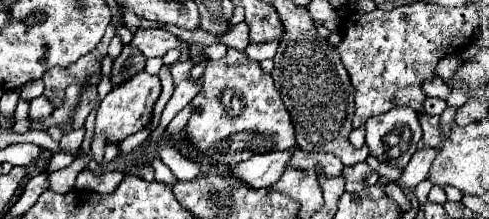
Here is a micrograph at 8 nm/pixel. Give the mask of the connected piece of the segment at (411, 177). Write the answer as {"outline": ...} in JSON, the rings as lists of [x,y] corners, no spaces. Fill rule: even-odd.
{"outline":[[[426,147],[422,151],[416,151],[412,161],[404,167],[404,173],[402,177],[398,179],[400,185],[404,187],[410,187],[414,189],[420,181],[428,179],[428,171],[430,171],[430,165],[434,161],[434,157],[440,153],[440,149],[432,149],[432,147]]]}

